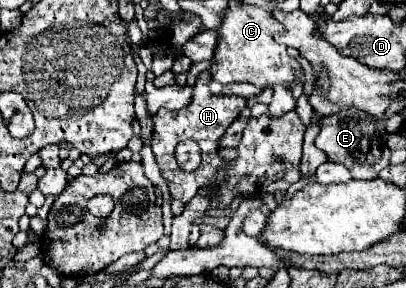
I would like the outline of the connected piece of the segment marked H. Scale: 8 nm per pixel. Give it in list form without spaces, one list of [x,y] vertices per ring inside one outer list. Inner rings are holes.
[[[202,71],[194,83],[194,97],[190,101],[190,105],[186,105],[186,109],[178,109],[178,111],[166,111],[162,109],[160,113],[156,113],[152,117],[154,121],[154,131],[152,131],[152,151],[156,155],[158,167],[164,175],[164,179],[168,181],[170,187],[170,195],[172,199],[180,199],[182,203],[188,203],[198,189],[202,187],[210,187],[214,185],[214,175],[218,169],[226,167],[226,161],[220,159],[216,155],[218,151],[218,139],[224,135],[224,131],[230,127],[230,123],[240,115],[240,111],[246,107],[246,99],[240,95],[212,95],[210,91],[210,73]],[[182,139],[194,139],[200,149],[202,149],[202,163],[194,173],[184,173],[178,163],[176,163],[176,155],[174,149]]]

